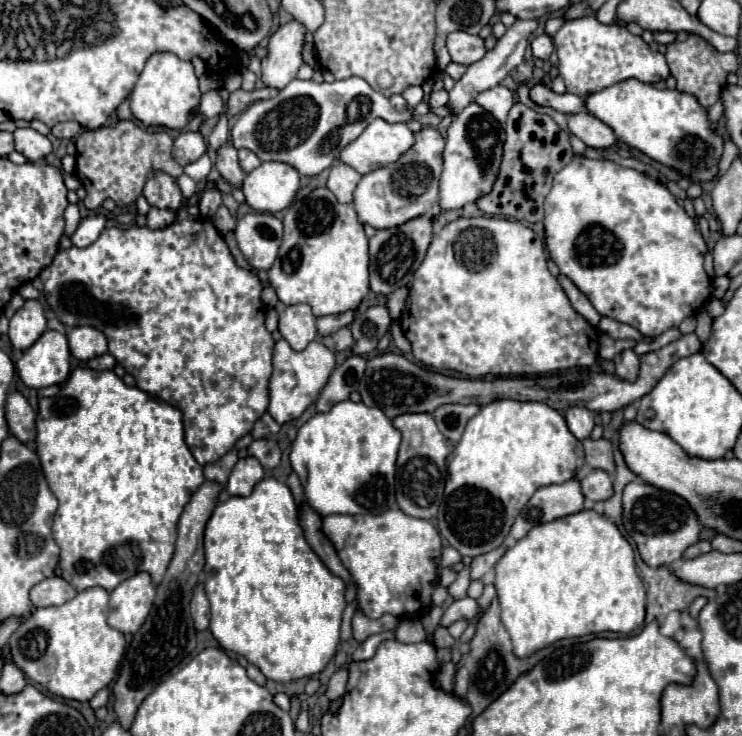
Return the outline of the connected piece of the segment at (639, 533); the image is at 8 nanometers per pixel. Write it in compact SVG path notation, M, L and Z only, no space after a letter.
M636 480L624 488L624 528L634 538L642 560L650 568L660 568L680 560L682 552L700 540L702 524L684 498Z

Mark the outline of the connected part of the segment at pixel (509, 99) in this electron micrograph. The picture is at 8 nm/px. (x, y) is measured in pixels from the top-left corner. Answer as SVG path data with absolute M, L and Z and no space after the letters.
M494 86L494 88L478 94L476 102L480 106L484 106L484 110L488 110L500 124L504 124L510 108L514 106L514 96L512 96L512 92L508 88Z

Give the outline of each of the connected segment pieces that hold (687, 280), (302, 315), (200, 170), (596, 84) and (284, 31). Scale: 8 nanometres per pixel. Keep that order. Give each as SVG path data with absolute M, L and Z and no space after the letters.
M580 158L580 160L572 160L566 168L562 168L556 176L554 176L554 184L552 184L552 190L544 202L544 230L546 230L546 218L548 218L548 232L546 232L546 246L550 250L550 258L558 264L560 268L560 274L568 276L578 288L580 292L592 302L592 306L598 310L600 316L608 316L616 322L624 322L624 324L630 324L634 326L640 334L644 336L660 336L662 332L670 330L670 328L678 328L680 322L688 316L694 316L700 308L706 306L706 302L710 300L712 296L712 282L708 278L708 274L704 272L704 252L706 252L706 244L696 228L696 222L694 218L690 218L684 208L676 202L676 198L668 192L668 188L638 172L638 170L632 170L632 168L624 168L616 162L610 162L610 160L588 160L588 158Z
M308 304L288 306L280 316L278 330L294 350L304 350L318 336L316 316L312 314L312 308Z
M202 156L200 160L196 160L196 162L185 166L184 174L188 174L196 184L200 184L200 182L204 182L208 178L210 166L212 166L212 162L208 160L208 156Z
M596 16L568 20L552 36L552 40L558 54L558 70L566 82L566 90L582 98L588 92L602 90L628 78L636 78L646 84L656 84L670 76L664 54L652 52L640 36L630 34L624 26L602 24Z
M296 20L282 24L270 36L268 56L262 60L262 80L266 86L284 88L296 78L298 68L304 64L302 60L304 36L306 30Z

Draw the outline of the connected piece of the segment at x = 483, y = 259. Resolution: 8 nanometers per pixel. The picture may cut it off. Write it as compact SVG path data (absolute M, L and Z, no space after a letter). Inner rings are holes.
M458 218L436 232L424 262L414 274L408 306L400 316L400 326L412 344L416 360L436 370L466 374L468 378L482 378L488 374L536 376L568 368L584 368L596 362L600 346L598 330L588 324L572 304L568 312L568 298L546 268L542 238L518 220ZM460 308L466 308L468 314L460 314ZM562 322L570 324L570 328L562 328Z

